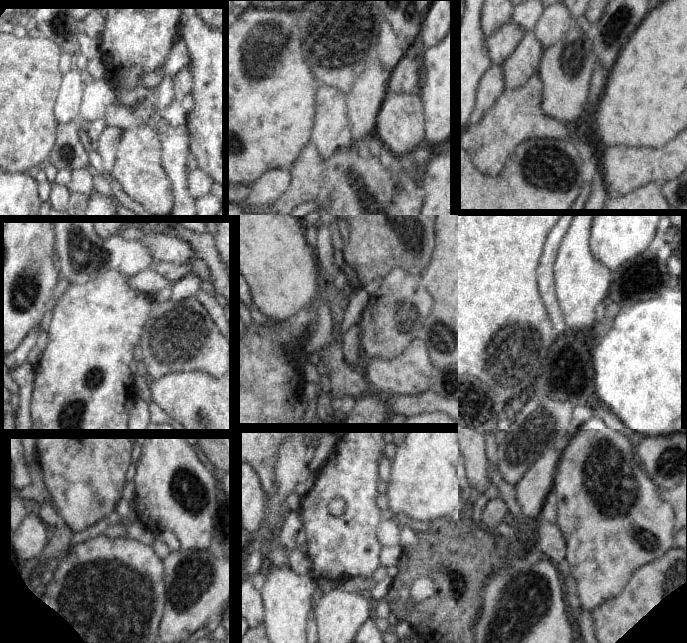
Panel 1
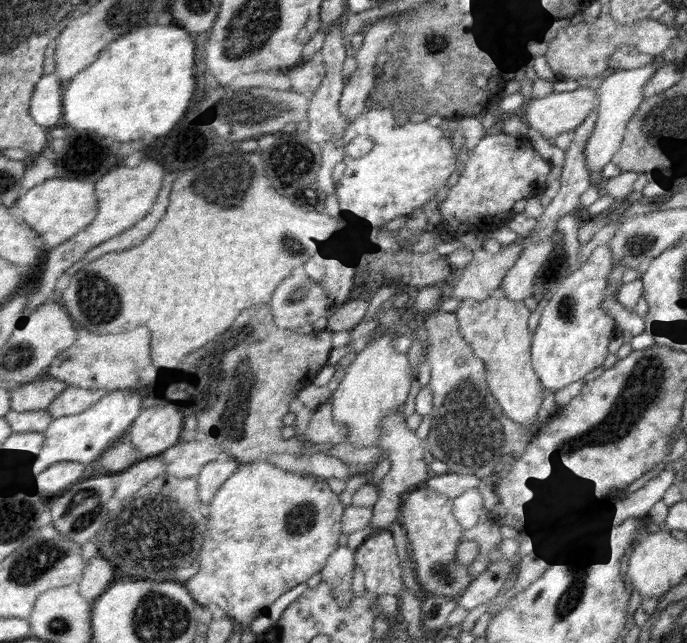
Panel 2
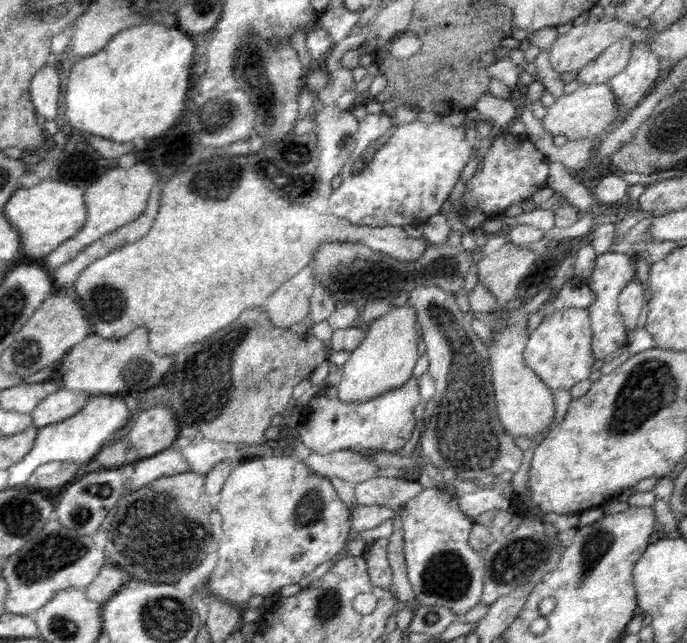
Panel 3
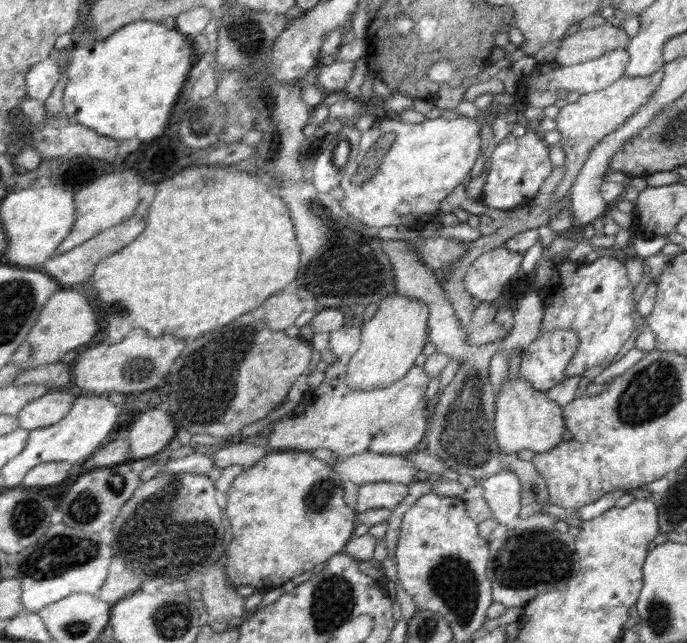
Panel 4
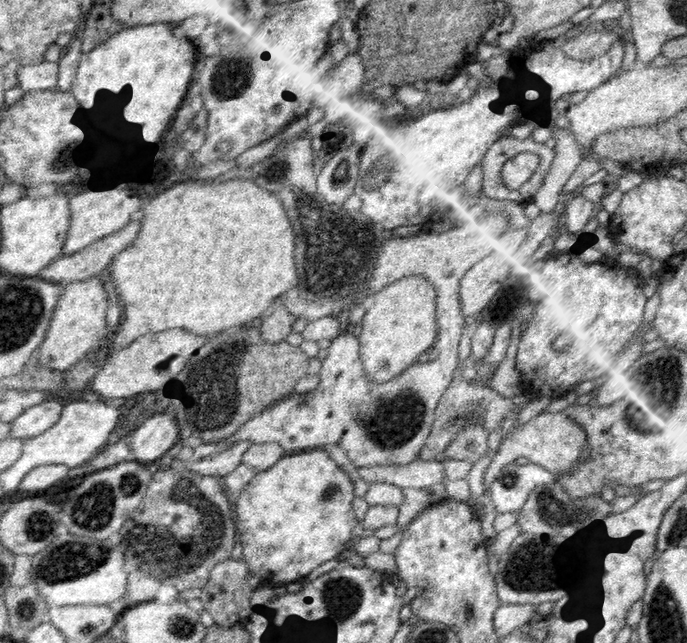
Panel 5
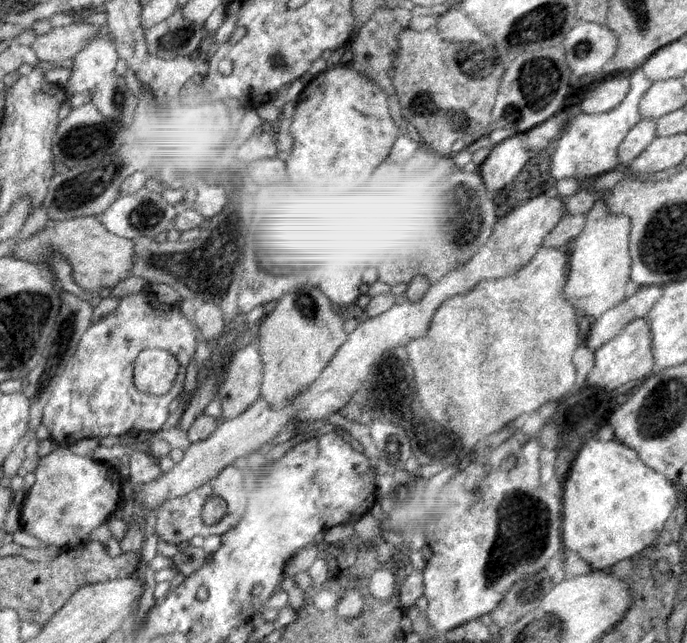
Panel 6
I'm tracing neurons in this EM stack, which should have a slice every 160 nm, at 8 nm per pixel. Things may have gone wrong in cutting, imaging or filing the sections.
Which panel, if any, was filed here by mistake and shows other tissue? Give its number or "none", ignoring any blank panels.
none

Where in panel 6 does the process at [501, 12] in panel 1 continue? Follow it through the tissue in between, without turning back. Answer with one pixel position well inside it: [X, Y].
[664, 96]

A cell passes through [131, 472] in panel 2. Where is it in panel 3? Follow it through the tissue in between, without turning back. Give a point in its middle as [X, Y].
[168, 463]

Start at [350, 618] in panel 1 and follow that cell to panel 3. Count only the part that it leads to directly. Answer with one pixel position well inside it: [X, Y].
[588, 113]

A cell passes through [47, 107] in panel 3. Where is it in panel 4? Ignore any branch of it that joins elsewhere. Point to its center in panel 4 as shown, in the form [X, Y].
[41, 78]

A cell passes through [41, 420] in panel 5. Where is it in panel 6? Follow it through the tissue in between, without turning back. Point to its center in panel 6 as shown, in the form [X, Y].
[642, 134]

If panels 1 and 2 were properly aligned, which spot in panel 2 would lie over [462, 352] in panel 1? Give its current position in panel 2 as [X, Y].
[270, 217]

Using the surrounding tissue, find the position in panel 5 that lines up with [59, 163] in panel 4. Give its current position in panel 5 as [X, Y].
[64, 167]

